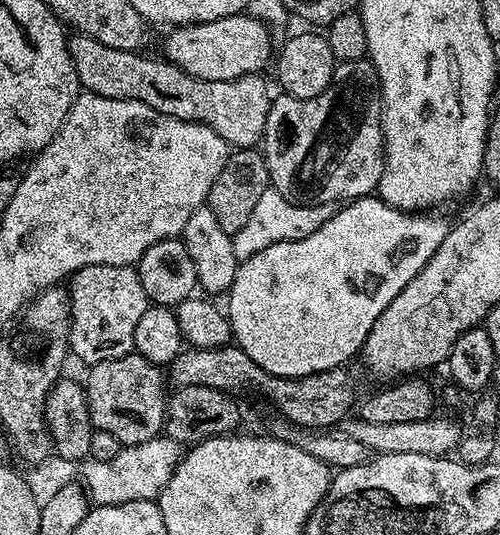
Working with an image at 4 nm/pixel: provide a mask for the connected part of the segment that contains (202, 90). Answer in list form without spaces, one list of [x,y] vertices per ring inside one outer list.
[[[75,35],[68,40],[67,49],[71,52],[73,67],[79,76],[80,86],[86,92],[96,93],[109,99],[129,99],[140,101],[153,111],[163,113],[167,117],[176,117],[182,121],[195,121],[198,125],[209,127],[225,139],[228,146],[235,149],[250,149],[258,146],[263,139],[265,131],[265,119],[269,115],[269,107],[273,100],[273,93],[267,90],[267,85],[262,81],[262,76],[252,75],[249,77],[238,77],[228,81],[206,81],[197,79],[181,67],[177,67],[166,59],[154,61],[151,57],[142,57],[139,51],[121,51],[117,47],[105,47],[105,43],[97,43],[97,39]]]

